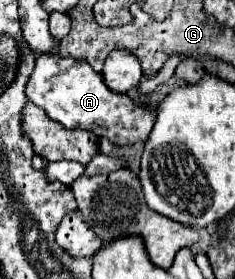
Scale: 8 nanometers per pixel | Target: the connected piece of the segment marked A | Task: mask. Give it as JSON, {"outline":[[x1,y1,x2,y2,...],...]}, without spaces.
{"outline":[[38,54,34,72,26,86,28,100,42,108,48,118,60,122,66,128,82,128,94,132,98,138,106,136,112,144,132,146,146,142,156,120,156,110,144,108,132,102,126,94,108,90,98,72,88,62,74,58,60,58,58,54]]}

